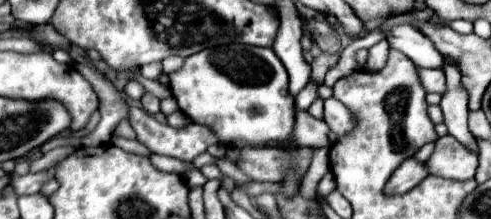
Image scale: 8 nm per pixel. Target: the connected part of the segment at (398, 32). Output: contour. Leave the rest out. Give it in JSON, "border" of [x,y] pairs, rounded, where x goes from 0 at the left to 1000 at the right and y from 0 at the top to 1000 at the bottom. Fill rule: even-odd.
{"border":[[[821,110],[821,119],[804,119],[792,164],[792,210],[817,228],[825,256],[833,256],[849,301],[857,311],[902,311],[910,283],[931,292],[923,265],[902,256],[886,201],[845,119],[837,110]]]}

